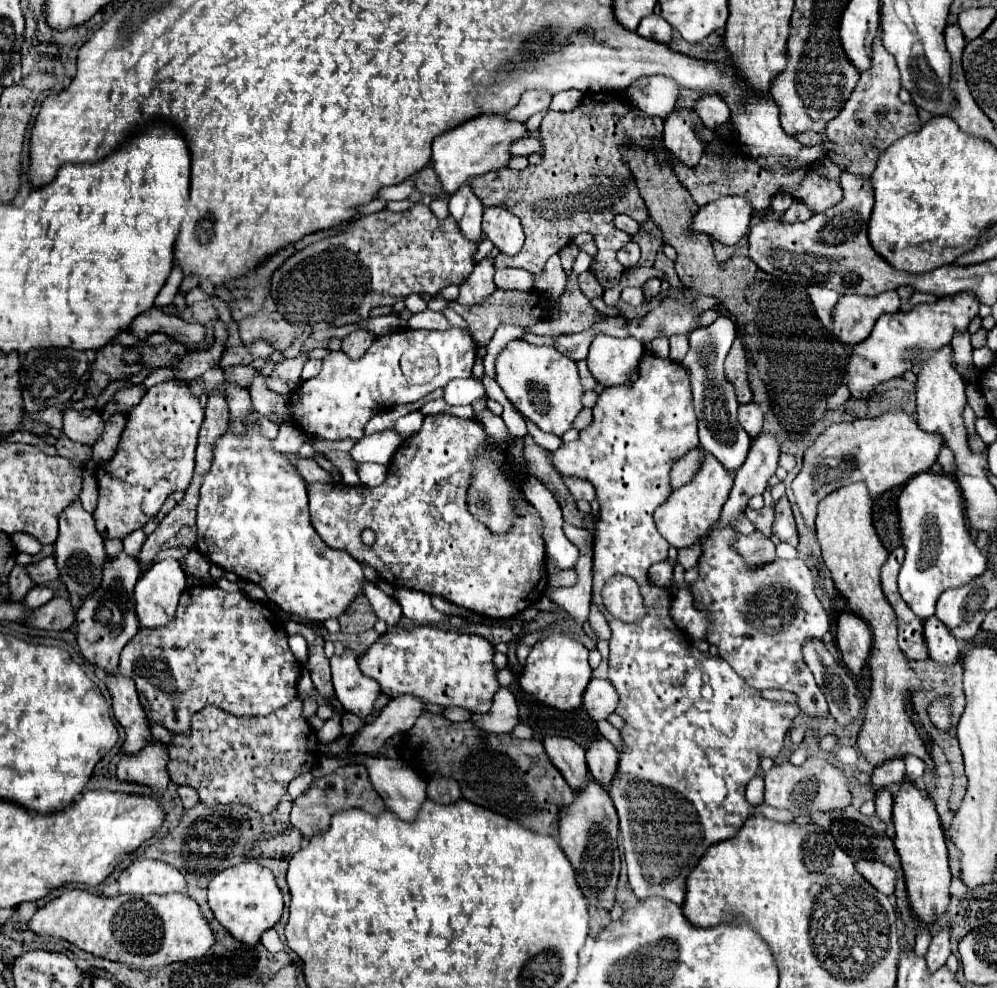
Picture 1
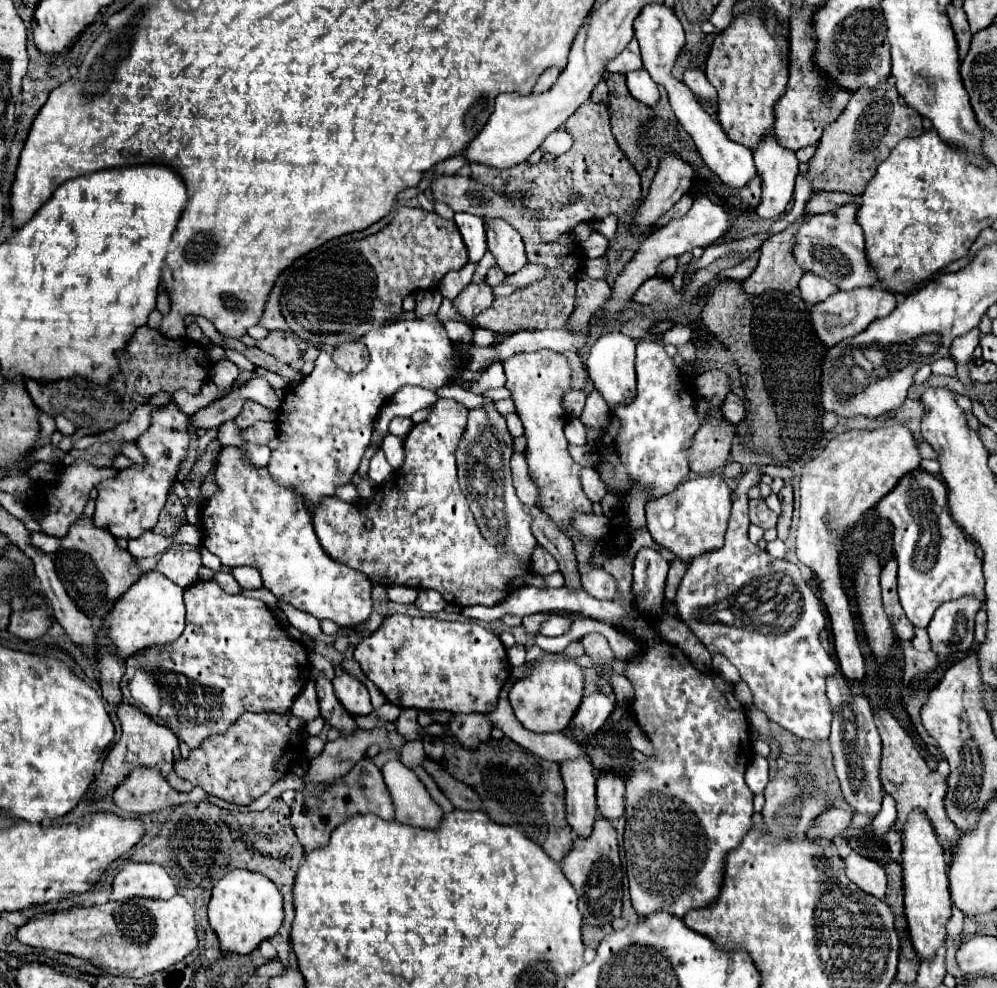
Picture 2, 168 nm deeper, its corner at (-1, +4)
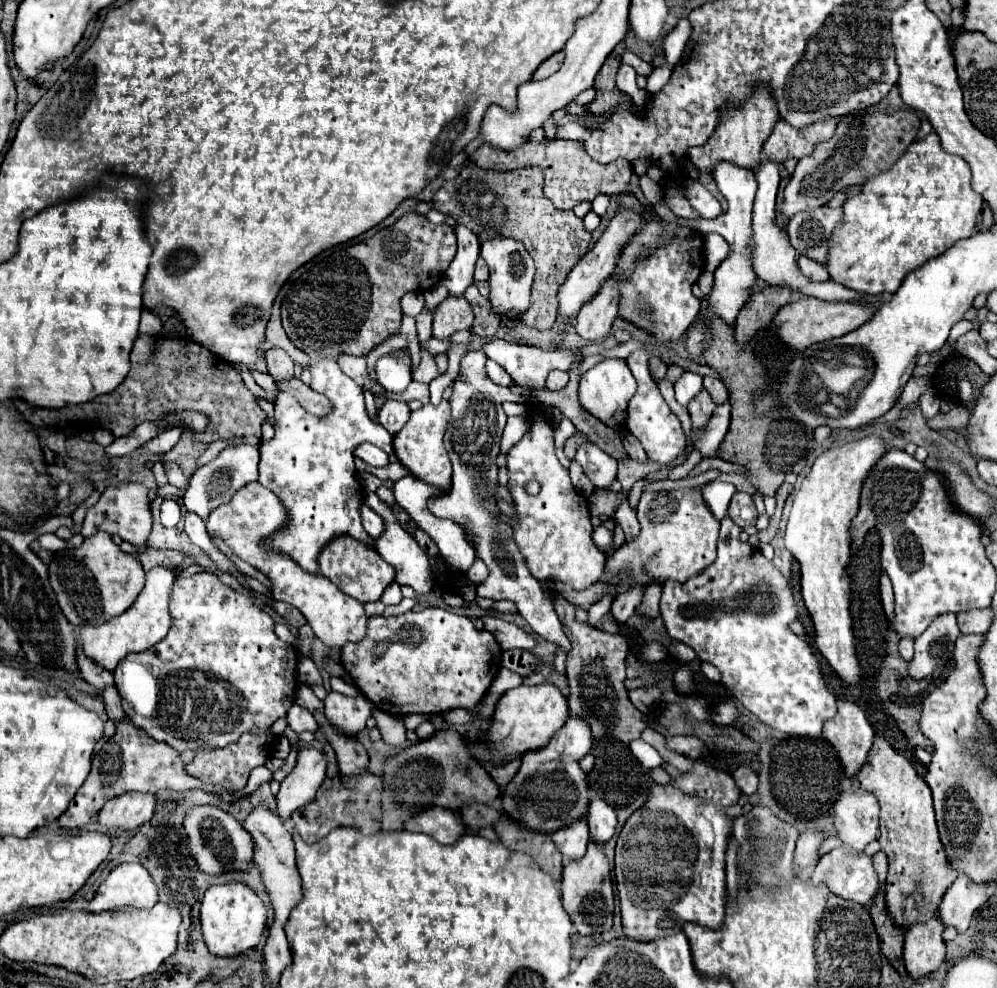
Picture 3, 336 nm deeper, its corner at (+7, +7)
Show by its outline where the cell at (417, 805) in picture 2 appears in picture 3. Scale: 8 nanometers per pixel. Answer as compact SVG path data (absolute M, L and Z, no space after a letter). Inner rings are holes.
M440 806L414 814L410 820L404 822L404 828L428 834L440 844L452 844L454 840L458 840L458 836L464 834L462 822L452 812L448 812Z

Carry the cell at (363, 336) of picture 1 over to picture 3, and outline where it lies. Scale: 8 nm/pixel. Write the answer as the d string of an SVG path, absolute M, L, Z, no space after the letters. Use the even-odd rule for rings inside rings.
M340 354L336 356L336 362L340 366L340 370L344 374L348 374L352 380L356 380L356 384L360 384L362 388L370 390L370 392L378 392L380 384L372 384L368 380L368 372L366 372L366 360L364 356L350 356L350 354Z

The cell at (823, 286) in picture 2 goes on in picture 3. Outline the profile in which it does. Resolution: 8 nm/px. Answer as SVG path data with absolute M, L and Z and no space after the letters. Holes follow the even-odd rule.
M800 256L798 258L798 268L802 270L802 274L810 280L810 282L828 282L830 280L830 274L824 266L816 264L814 260L808 260L806 256Z

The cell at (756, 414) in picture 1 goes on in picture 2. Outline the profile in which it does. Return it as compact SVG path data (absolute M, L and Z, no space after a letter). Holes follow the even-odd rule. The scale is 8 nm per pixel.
M728 393L726 399L724 399L724 403L722 403L722 415L724 415L730 423L734 423L734 425L740 423L740 421L744 419L744 415L746 415L744 401L742 401L738 395Z

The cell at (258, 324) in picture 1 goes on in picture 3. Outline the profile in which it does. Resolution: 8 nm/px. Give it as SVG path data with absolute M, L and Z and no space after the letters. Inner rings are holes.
M278 346L264 352L268 362L268 374L276 380L288 380L294 376L294 362L292 358Z

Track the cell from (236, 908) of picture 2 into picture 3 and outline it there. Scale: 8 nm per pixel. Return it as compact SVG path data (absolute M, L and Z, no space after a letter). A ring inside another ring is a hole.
M242 882L214 884L204 892L200 906L200 922L202 934L208 950L214 956L236 956L248 948L256 948L262 932L266 930L268 912L260 896Z

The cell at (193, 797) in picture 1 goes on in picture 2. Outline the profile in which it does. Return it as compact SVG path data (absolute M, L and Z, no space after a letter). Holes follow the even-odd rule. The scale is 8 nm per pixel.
M122 703L118 707L118 719L122 723L122 737L120 741L110 749L108 757L104 759L102 771L100 775L96 775L94 783L90 785L92 789L92 797L90 801L100 801L104 799L108 793L112 793L120 783L124 783L124 779L128 777L128 773L132 773L136 767L156 767L164 779L170 783L172 789L180 791L180 793L188 793L192 791L192 783L180 779L174 773L174 763L180 759L180 749L178 749L178 739L172 731L168 731L168 727L158 725L156 721L152 721L150 717L146 717L142 711L138 711L136 707Z

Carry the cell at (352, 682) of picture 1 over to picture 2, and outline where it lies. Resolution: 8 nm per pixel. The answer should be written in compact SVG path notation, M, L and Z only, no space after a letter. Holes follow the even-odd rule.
M342 673L340 677L336 677L332 681L334 685L334 693L336 693L336 699L346 707L346 711L350 715L370 715L374 709L372 709L372 703L370 703L370 695L368 695L368 689L352 679L348 673Z

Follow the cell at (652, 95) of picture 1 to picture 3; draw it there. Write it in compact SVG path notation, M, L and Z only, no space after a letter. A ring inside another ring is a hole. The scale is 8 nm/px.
M622 64L618 74L616 74L616 86L624 92L624 94L634 94L638 90L636 86L636 70L628 64Z

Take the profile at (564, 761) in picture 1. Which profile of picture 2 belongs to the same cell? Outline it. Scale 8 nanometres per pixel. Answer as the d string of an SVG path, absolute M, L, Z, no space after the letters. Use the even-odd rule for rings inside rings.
M576 759L560 763L560 773L566 785L568 825L576 837L590 835L598 815L594 767L590 761Z

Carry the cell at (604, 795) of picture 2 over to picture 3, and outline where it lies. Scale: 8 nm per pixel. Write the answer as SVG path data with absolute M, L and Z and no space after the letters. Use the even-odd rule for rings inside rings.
M592 798L588 806L588 826L590 826L592 840L606 844L614 836L616 808L600 798Z

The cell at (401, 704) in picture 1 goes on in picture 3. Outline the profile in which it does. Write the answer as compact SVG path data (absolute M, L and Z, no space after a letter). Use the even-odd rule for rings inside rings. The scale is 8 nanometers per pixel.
M290 726L284 730L284 736L288 736L290 744L294 748L298 748L296 766L282 780L280 792L276 794L278 814L282 820L288 820L296 808L302 808L314 800L318 788L322 786L322 782L326 778L328 758L322 750L316 750L310 746L308 748L300 746L300 738Z

